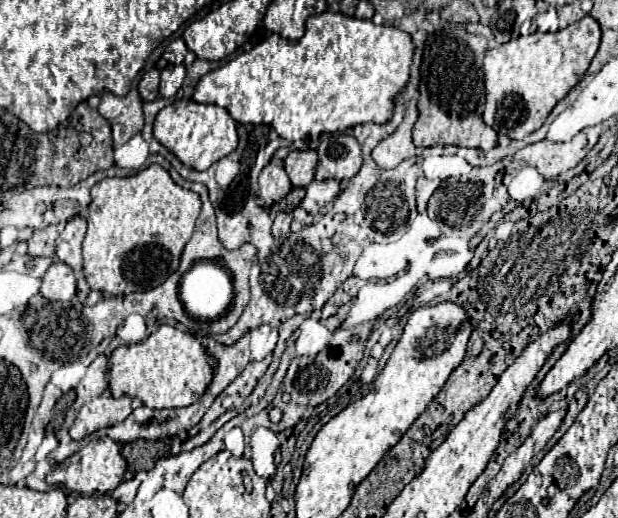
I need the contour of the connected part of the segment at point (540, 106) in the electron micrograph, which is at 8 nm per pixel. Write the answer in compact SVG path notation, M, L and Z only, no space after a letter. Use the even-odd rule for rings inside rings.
M585 16L575 24L569 24L565 30L557 30L557 32L535 32L529 36L519 36L507 44L495 46L491 50L487 50L485 54L485 64L483 64L483 72L485 72L485 110L483 110L483 120L487 126L491 126L497 134L505 134L513 140L521 140L525 136L529 136L531 132L535 132L537 128L541 128L541 124L545 122L545 118L549 116L549 112L553 110L553 106L583 78L583 74L587 72L597 48L599 48L599 40L601 40L601 30L599 24L591 18Z

